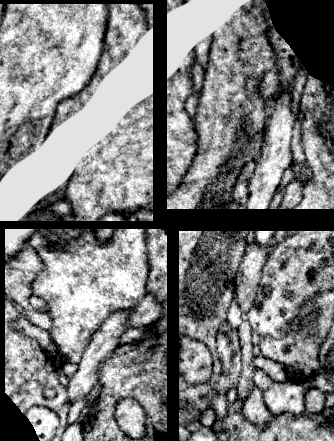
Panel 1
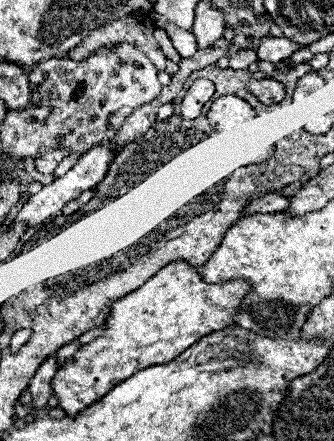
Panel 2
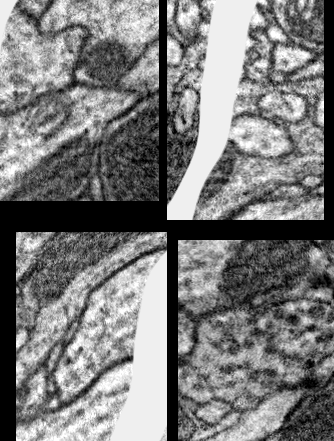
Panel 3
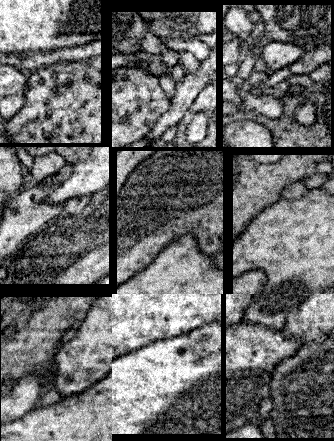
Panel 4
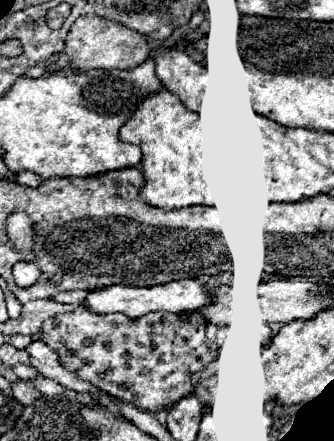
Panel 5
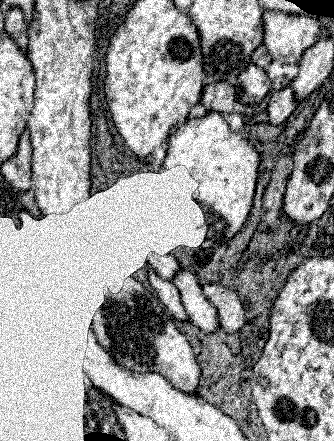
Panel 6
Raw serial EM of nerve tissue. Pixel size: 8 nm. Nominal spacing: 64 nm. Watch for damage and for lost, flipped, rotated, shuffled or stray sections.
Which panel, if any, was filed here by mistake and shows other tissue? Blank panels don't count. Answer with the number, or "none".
6

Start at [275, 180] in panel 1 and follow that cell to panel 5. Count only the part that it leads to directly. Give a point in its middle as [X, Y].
[181, 295]

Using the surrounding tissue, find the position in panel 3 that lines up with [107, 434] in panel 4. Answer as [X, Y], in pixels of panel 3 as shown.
[103, 437]

